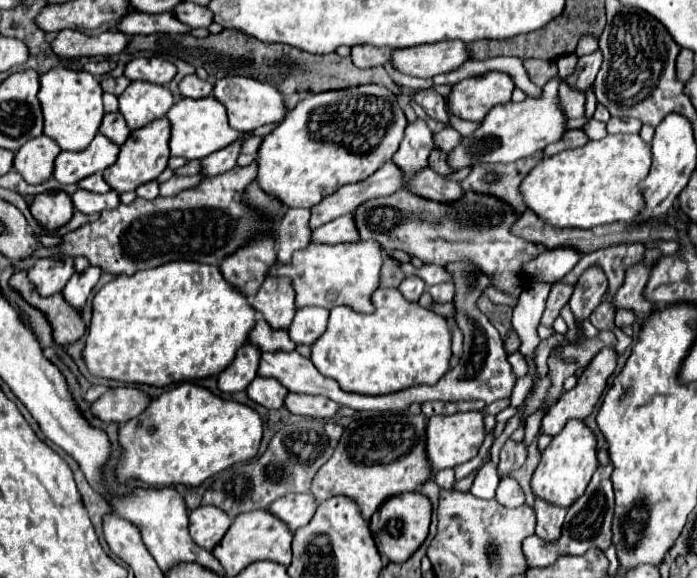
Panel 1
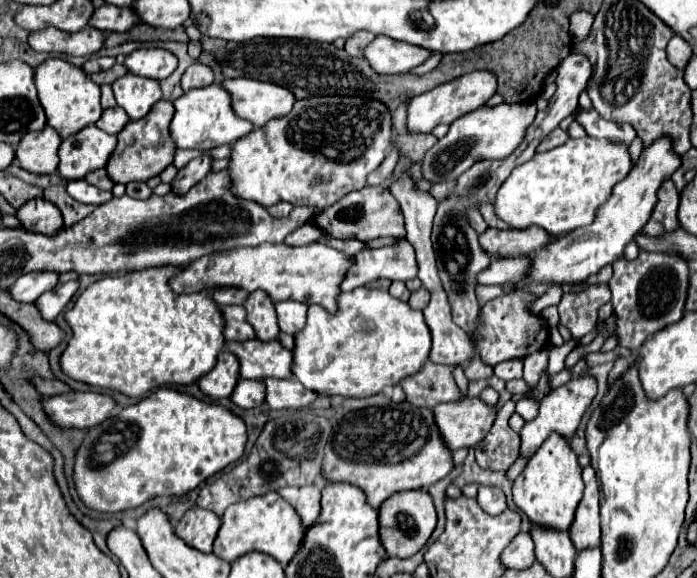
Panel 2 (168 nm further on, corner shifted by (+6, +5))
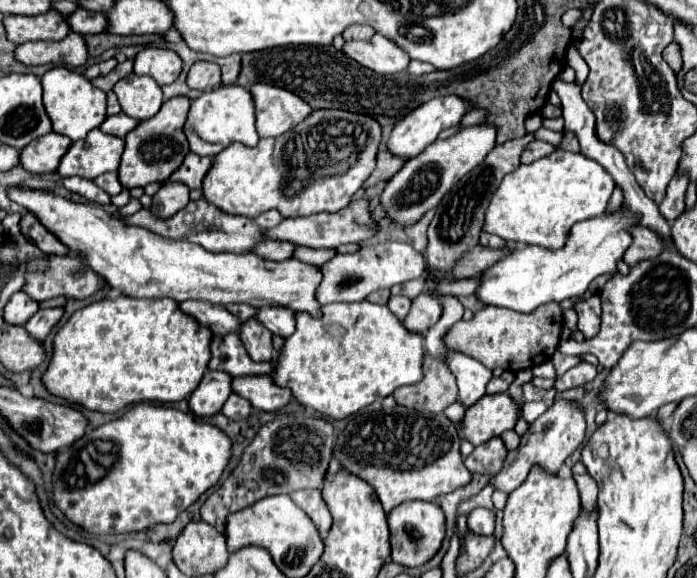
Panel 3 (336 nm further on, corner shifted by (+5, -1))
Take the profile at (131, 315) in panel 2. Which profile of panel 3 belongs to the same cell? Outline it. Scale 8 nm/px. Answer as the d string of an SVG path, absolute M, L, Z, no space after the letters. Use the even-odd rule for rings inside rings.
M119 295L115 299L95 301L75 311L57 331L53 359L43 375L43 383L49 393L101 413L115 413L131 403L143 401L175 403L187 399L207 371L211 339L213 333L183 313L173 299L133 299Z

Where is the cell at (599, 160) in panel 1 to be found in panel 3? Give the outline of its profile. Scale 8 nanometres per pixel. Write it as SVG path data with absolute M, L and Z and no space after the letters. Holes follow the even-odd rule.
M555 149L551 155L521 165L503 179L487 209L483 231L515 243L559 249L577 221L591 219L607 209L613 189L613 177L597 161L583 153Z

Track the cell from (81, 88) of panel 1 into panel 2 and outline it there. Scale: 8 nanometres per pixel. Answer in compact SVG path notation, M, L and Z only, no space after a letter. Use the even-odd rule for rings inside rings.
M46 59L36 69L36 87L38 87L38 99L48 117L48 125L54 127L62 139L78 133L90 123L96 123L102 115L100 87L92 83L92 79L80 67L64 59Z

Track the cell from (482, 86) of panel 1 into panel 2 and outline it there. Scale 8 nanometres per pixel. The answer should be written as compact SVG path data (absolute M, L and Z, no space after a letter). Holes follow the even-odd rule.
M476 71L472 75L464 75L464 79L454 79L452 83L444 83L432 91L426 91L422 95L416 95L408 103L408 117L406 117L406 129L408 133L432 133L432 129L440 123L452 123L456 117L470 113L472 109L482 107L492 95L496 93L496 79L488 75L488 71Z

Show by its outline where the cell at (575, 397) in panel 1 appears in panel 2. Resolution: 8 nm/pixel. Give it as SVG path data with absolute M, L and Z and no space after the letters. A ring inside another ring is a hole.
M584 375L584 377L574 377L574 379L570 379L566 385L562 385L562 387L558 387L558 389L550 391L550 393L540 401L536 419L528 421L528 423L522 427L522 431L520 431L520 439L522 439L522 443L520 443L520 457L530 459L530 457L536 453L536 449L542 445L542 441L544 441L550 433L558 433L558 435L562 435L564 439L570 439L570 437L576 433L576 429L578 429L578 425L580 425L580 421L582 421L582 415L584 415L586 409L590 407L594 395L596 395L596 381L594 381L594 377L588 377L588 375Z

